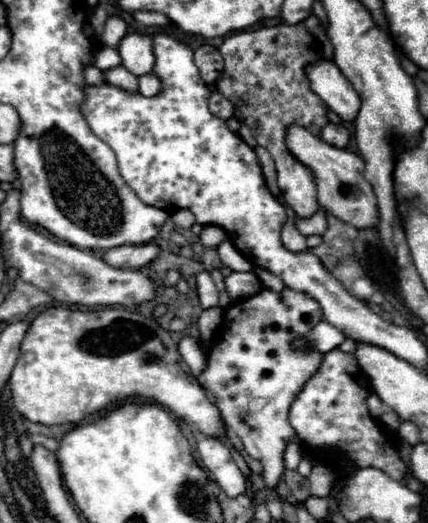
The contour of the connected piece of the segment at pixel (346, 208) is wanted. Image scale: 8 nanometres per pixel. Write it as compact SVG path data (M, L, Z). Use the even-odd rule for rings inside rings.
M297 125L289 127L289 131L287 131L287 147L303 165L311 167L311 171L315 173L317 201L327 213L339 217L345 223L351 223L357 229L377 227L377 223L379 223L377 197L375 197L371 185L365 181L365 175L363 175L365 161L359 155L355 155L347 149L337 149Z

